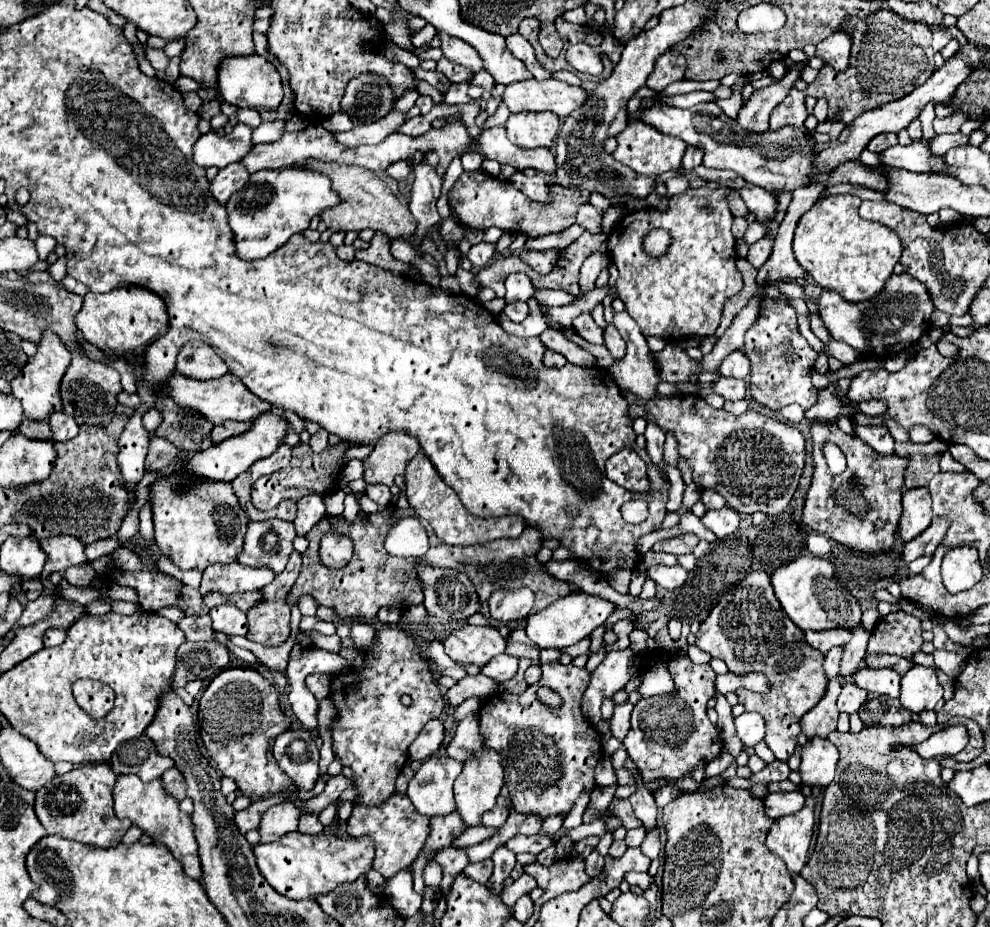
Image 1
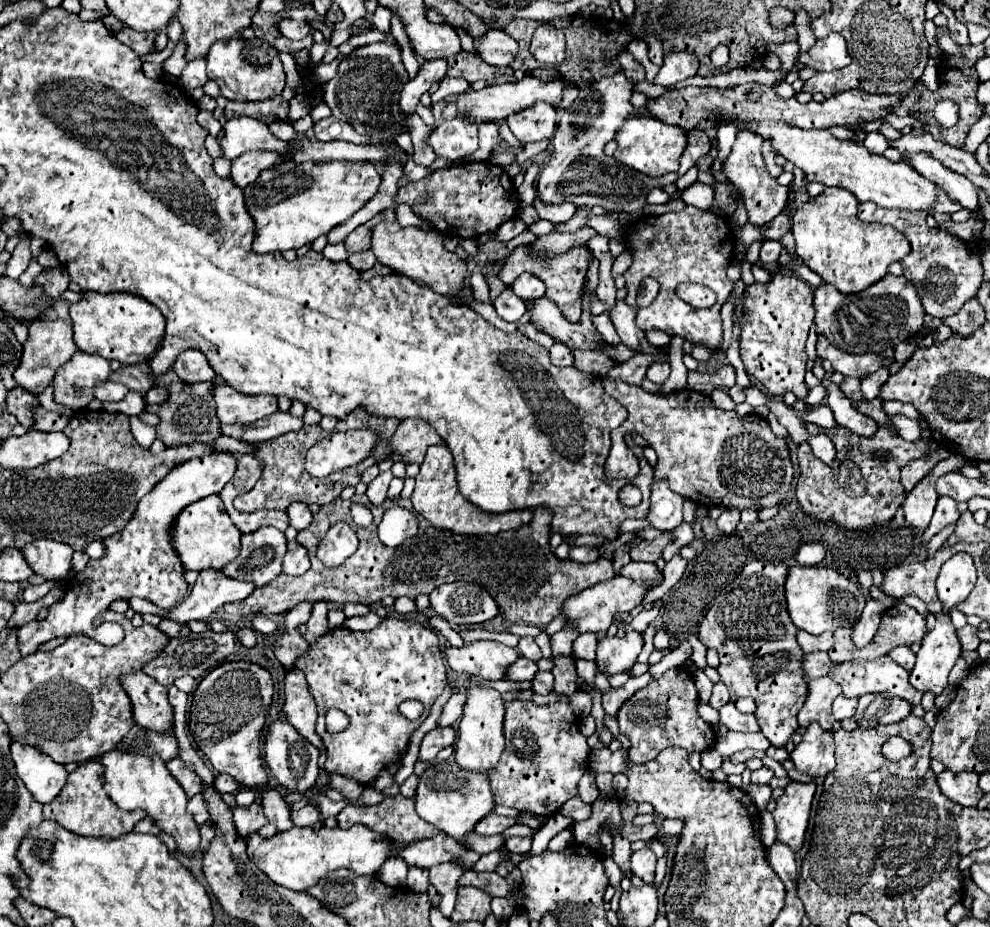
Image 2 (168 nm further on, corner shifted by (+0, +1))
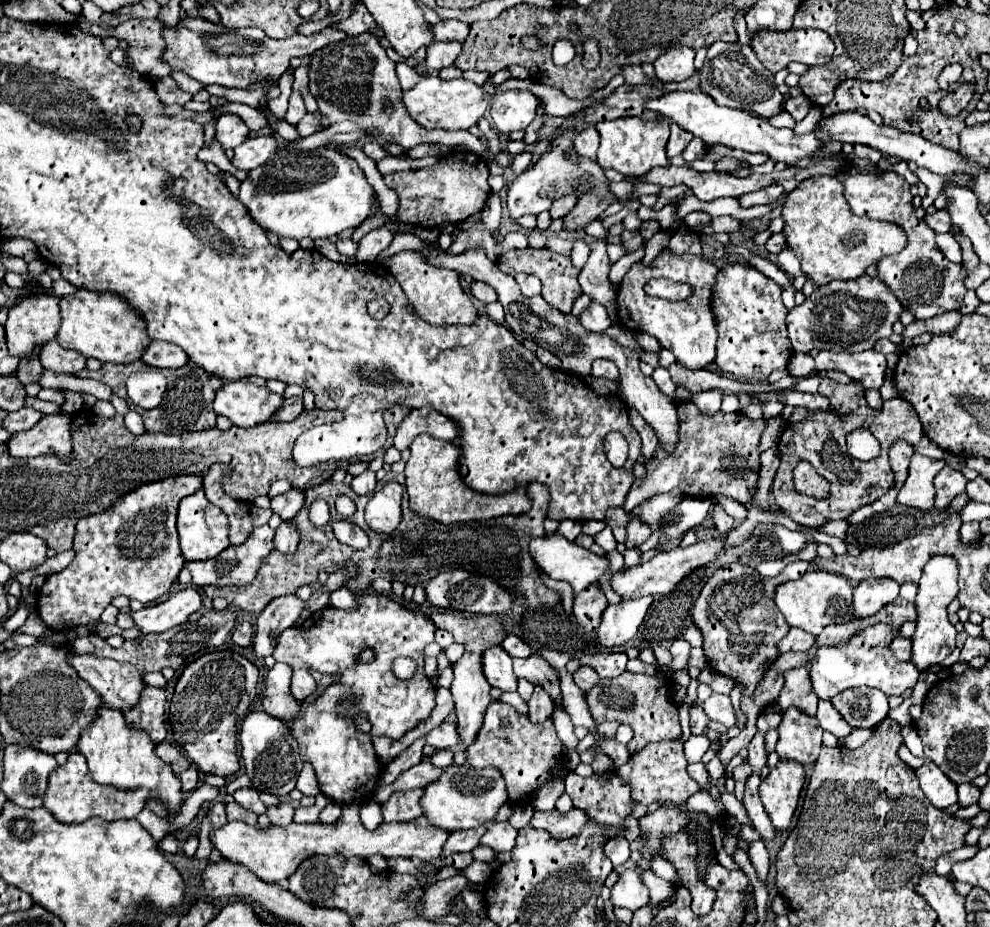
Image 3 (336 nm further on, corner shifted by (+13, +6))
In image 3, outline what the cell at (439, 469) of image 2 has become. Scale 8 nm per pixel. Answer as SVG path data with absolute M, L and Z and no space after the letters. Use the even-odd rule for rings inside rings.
M419 434L411 444L411 458L405 468L407 494L411 508L419 516L429 516L441 524L467 522L467 520L489 520L507 514L523 514L529 510L531 500L525 488L515 488L509 494L479 494L471 490L459 474L459 448L453 442L437 440L429 434Z

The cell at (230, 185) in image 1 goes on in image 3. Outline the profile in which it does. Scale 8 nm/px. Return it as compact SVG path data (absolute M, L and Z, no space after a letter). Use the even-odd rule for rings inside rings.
M255 136L235 148L235 158L231 162L239 170L253 170L265 164L267 158L275 152L277 152L277 140L273 136Z

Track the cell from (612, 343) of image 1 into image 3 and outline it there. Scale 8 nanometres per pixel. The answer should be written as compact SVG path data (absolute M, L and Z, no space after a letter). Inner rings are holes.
M591 302L579 316L579 320L583 322L583 326L587 326L587 330L595 330L595 332L605 332L613 320L607 314L607 308L599 302Z

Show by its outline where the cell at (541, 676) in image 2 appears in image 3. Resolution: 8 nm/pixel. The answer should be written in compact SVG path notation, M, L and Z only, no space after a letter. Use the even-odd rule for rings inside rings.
M535 686L535 692L529 700L529 720L531 722L545 722L551 714L553 714L555 706L551 706L551 698L547 698L547 694L543 694L543 690L539 686Z

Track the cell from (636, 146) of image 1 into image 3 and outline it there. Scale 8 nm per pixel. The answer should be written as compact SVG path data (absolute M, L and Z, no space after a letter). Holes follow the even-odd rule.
M617 118L597 122L595 128L601 136L601 146L597 150L597 162L603 168L613 168L625 176L647 174L655 166L667 166L665 146L669 140L669 122L667 118L659 120L641 120L641 118Z

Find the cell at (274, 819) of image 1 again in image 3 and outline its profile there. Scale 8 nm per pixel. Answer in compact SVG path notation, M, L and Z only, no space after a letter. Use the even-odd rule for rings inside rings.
M239 788L233 794L233 798L239 806L243 806L243 808L255 812L255 814L265 814L265 810L267 810L267 806L259 800L259 792L253 790L253 788Z

